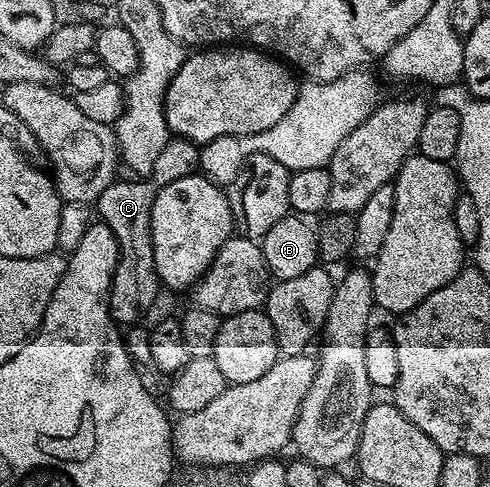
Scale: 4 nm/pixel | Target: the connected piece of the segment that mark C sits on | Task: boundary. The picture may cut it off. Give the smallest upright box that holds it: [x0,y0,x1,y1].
[96,179,160,327]

